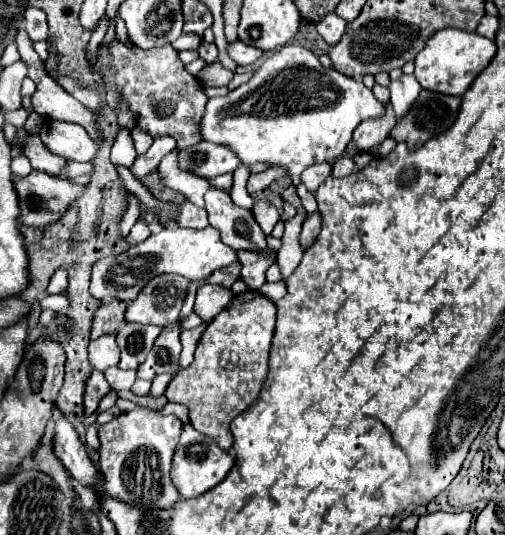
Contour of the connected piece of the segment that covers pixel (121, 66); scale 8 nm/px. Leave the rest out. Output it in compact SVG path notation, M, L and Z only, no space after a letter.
M114 36L108 46L98 48L98 60L92 68L102 84L112 84L116 88L134 114L136 126L146 130L152 138L172 136L178 142L178 148L200 142L200 136L196 136L196 120L200 120L208 96L204 94L200 80L186 70L172 44L142 50L136 44L124 44Z

